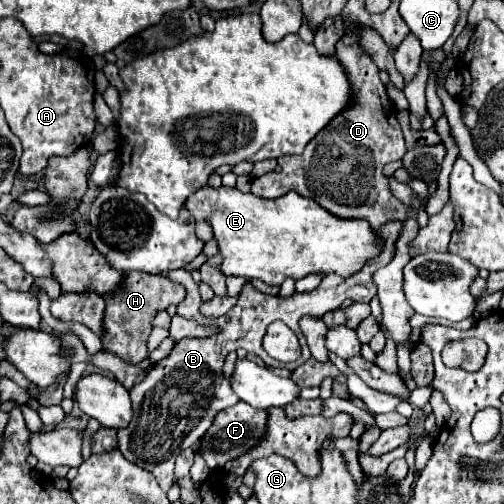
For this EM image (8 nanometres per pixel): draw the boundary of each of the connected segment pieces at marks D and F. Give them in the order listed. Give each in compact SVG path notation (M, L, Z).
M344 35L336 43L336 59L350 81L350 105L306 145L304 153L296 157L280 157L276 171L256 177L252 181L252 193L264 199L276 199L292 189L298 195L318 201L320 207L334 217L366 219L374 229L390 219L404 221L410 213L390 193L384 175L384 167L394 159L402 159L406 153L404 135L396 121L396 109L386 95L378 67L366 57L356 37Z
M240 401L234 407L228 407L216 415L208 433L204 433L204 437L198 441L198 451L202 453L210 469L222 469L226 461L236 459L244 455L250 447L254 447L264 435L264 431L266 431L266 411L252 409L248 403Z

